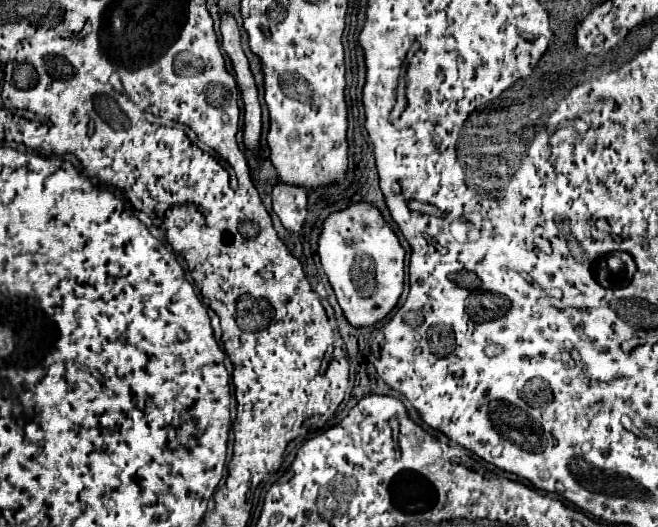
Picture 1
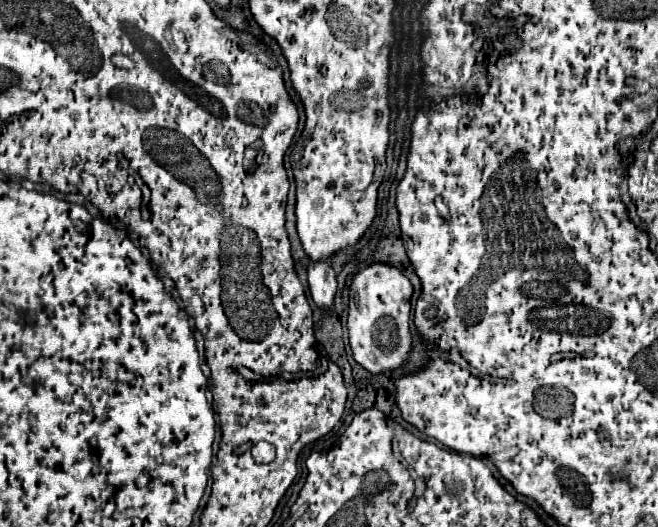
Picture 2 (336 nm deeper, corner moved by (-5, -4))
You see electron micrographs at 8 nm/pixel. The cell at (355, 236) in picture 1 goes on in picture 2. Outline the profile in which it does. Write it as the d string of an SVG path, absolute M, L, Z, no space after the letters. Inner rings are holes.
M373 263L363 271L355 273L349 287L349 343L353 357L369 373L383 373L387 369L397 369L405 363L411 349L409 313L411 313L411 281L389 263Z

